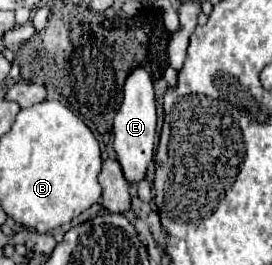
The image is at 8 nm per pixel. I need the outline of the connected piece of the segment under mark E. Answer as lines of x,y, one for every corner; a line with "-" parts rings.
144,64
130,70
124,84
124,100
114,116
114,152
122,166
122,172
128,182
142,180
146,168
154,158
154,140
156,140
156,98
150,72

